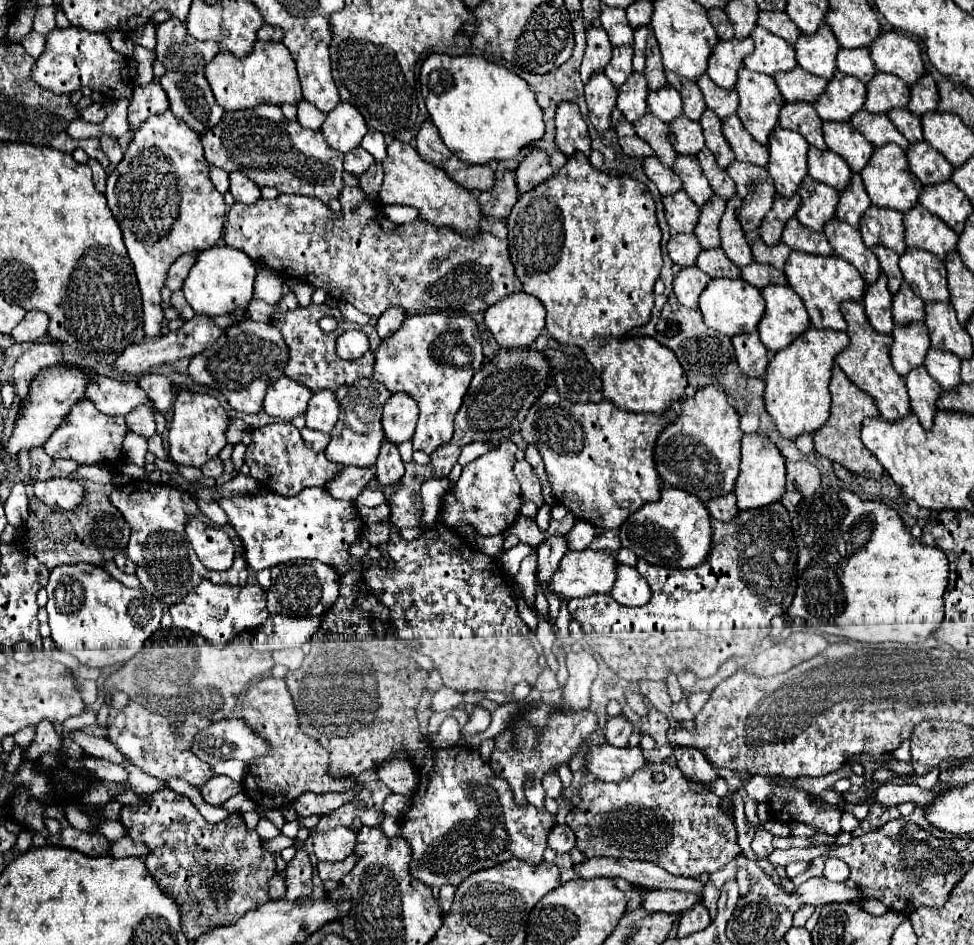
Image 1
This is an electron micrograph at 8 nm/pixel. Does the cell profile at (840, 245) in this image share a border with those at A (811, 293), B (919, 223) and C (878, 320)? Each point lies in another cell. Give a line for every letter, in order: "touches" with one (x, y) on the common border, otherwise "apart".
A: touches (852, 265)
B: apart
C: touches (876, 279)

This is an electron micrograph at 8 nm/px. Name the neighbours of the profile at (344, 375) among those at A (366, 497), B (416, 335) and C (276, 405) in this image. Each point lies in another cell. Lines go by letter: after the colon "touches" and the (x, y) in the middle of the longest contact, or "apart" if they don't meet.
A: apart
B: touches (374, 358)
C: touches (299, 383)

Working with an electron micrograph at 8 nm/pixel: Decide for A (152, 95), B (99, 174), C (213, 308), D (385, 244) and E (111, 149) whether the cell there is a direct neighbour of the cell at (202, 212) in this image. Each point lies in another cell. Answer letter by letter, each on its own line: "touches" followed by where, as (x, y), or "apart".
A: touches (149, 117)
B: touches (105, 182)
C: touches (207, 248)
D: touches (223, 221)
E: touches (117, 165)

